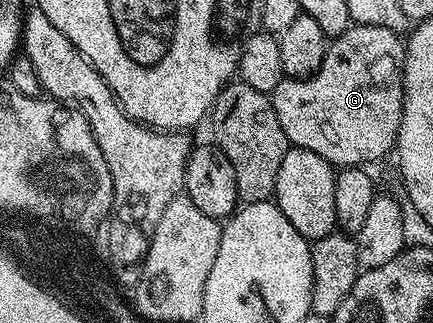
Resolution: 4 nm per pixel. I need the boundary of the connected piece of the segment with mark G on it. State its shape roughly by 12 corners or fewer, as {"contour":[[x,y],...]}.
{"contour":[[353,24],[269,97],[337,168],[398,141],[402,37]]}

